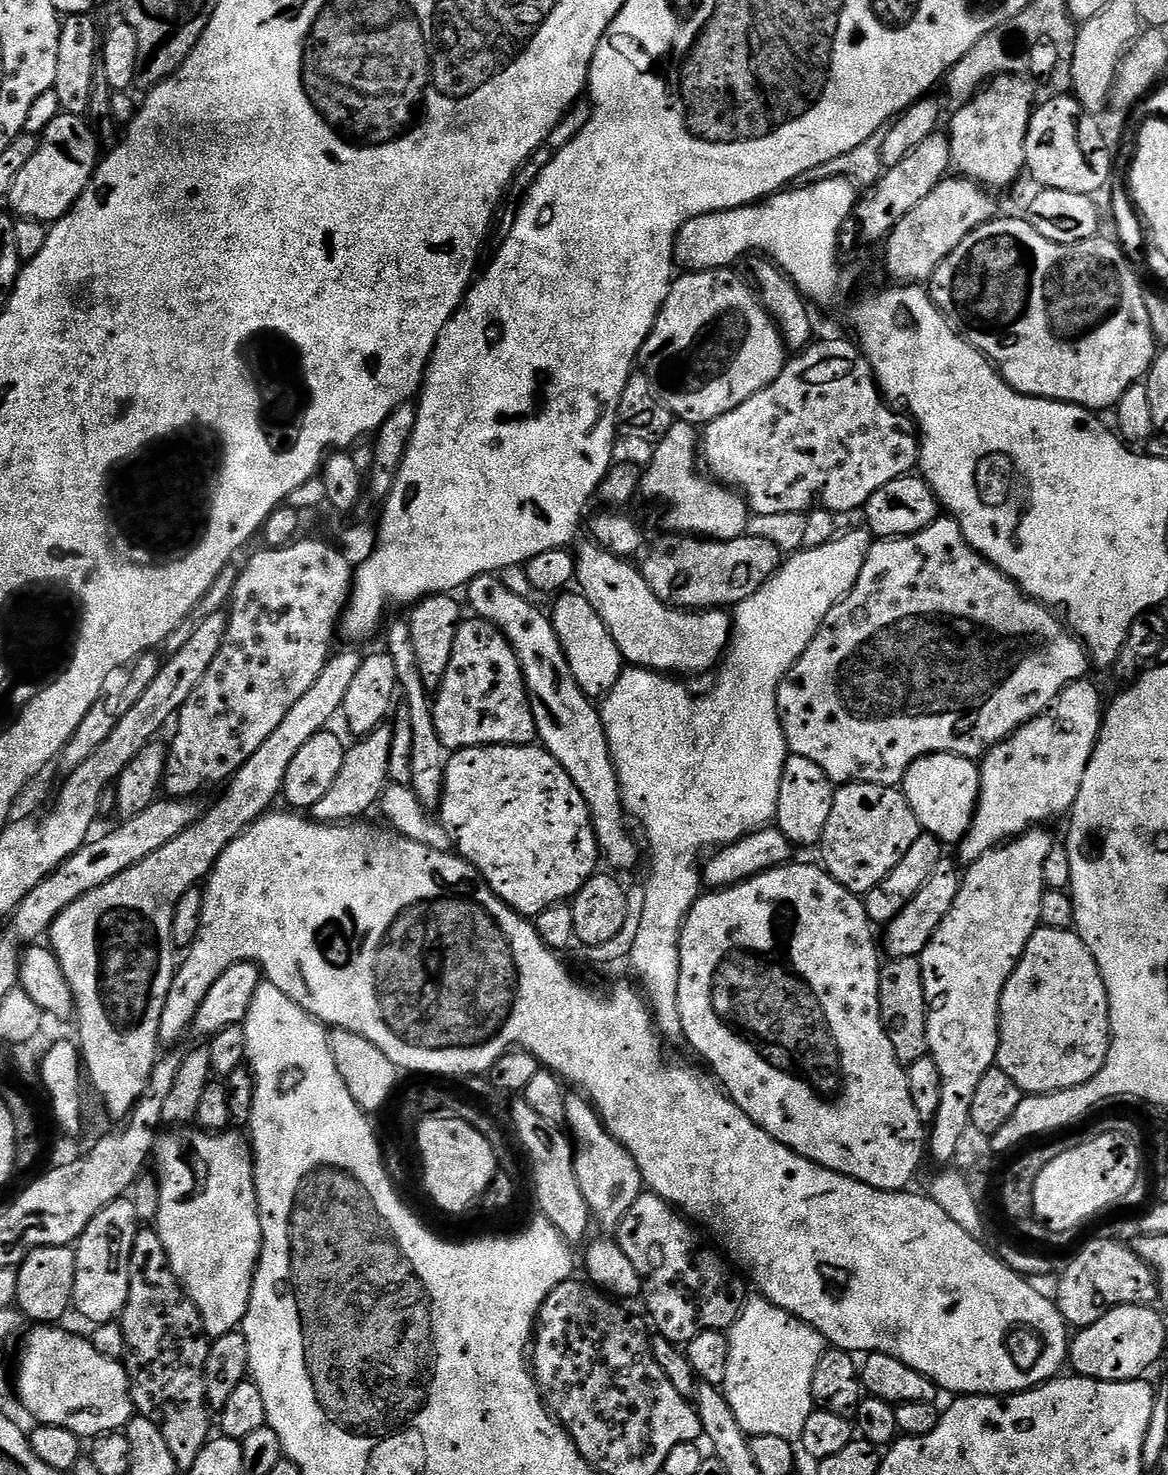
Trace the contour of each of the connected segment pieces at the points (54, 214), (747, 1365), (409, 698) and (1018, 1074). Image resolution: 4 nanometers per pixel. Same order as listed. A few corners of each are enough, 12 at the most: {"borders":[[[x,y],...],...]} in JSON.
{"borders":[[[56,116],[6,195],[25,220],[61,220],[92,181],[98,137]],[[763,1298],[727,1329],[749,1437],[799,1441],[823,1334]],[[400,618],[386,651],[414,730],[410,787],[440,807],[449,749],[434,726],[430,689]],[[1043,926],[1000,999],[995,1067],[1024,1094],[1102,1070],[1108,991]]]}

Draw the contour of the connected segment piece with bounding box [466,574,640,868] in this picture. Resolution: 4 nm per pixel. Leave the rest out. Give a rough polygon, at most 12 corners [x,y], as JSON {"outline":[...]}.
{"outline":[[489,574],[468,604],[512,643],[539,743],[586,798],[603,859],[640,852],[597,705],[551,619]]}

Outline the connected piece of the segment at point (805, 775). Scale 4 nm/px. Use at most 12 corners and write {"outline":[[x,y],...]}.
{"outline":[[789,755],[775,827],[819,845],[834,785],[810,758]]}

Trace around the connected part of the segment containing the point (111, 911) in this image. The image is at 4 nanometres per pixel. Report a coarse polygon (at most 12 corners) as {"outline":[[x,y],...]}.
{"outline":[[364,656],[322,674],[174,842],[66,906],[50,947],[117,1122],[162,1048],[174,910],[281,799]]}

